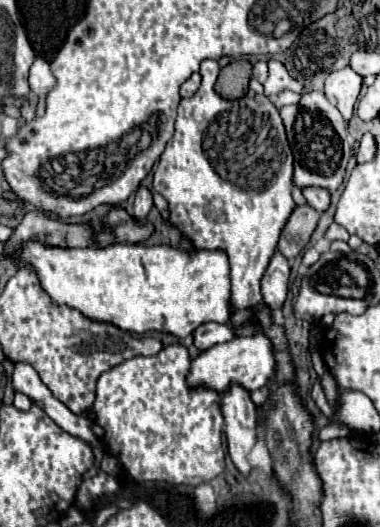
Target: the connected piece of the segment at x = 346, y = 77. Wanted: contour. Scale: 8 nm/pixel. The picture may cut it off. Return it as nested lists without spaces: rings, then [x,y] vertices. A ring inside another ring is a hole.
[[[350,66],[336,70],[326,78],[324,92],[330,98],[330,102],[336,104],[336,108],[340,110],[346,122],[352,116],[352,108],[354,108],[354,102],[358,100],[360,88],[362,88],[362,76],[356,74]]]

